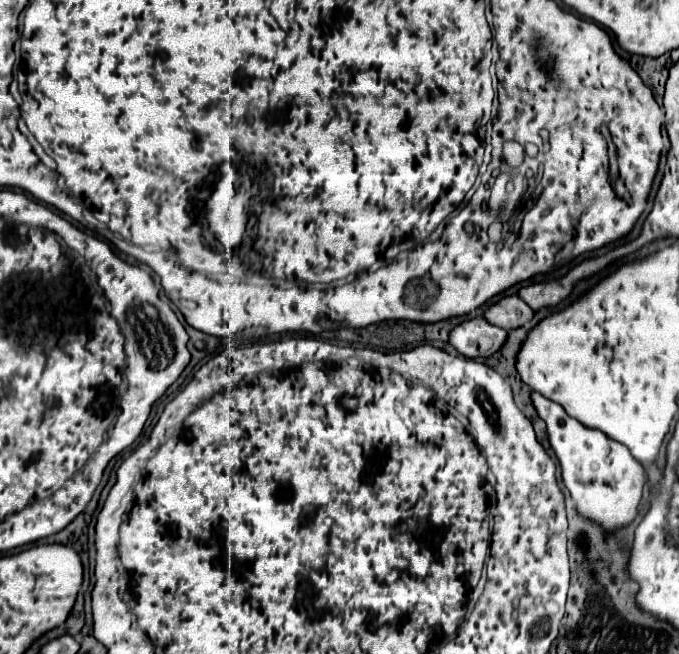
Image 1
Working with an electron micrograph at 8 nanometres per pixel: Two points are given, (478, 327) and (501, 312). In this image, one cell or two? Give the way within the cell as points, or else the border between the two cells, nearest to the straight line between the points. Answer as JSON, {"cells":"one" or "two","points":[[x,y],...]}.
{"cells":"two","points":[[484,316],[491,324],[500,326],[501,328],[504,328],[508,331]]}

